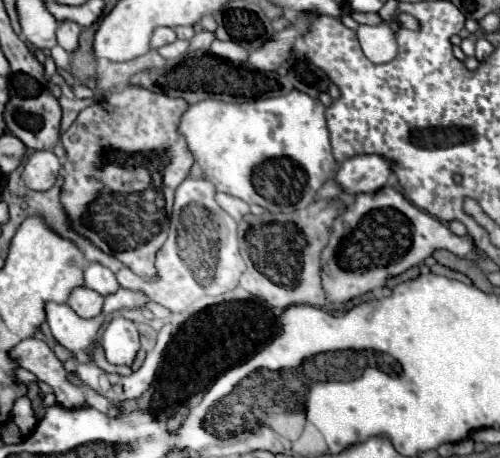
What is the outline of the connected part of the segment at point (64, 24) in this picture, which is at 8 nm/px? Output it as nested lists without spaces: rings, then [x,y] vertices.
[[[61,21],[59,29],[57,29],[57,43],[67,51],[75,51],[77,49],[77,39],[79,39],[81,27],[73,21]]]

